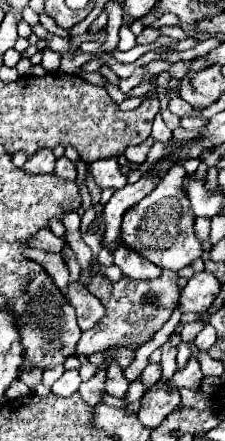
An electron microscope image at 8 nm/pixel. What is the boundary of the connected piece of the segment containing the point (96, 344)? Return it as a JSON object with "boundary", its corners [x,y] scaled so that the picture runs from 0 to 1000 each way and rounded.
{"boundary":[[[720,612],[711,630],[693,635],[587,635],[569,626],[542,626],[524,639],[489,639],[471,626],[427,621],[409,626],[391,658],[453,685],[471,707],[418,744],[364,753],[364,766],[347,776],[347,798],[382,807],[542,785],[613,794],[631,780],[676,771],[684,757],[738,735],[800,671],[791,621],[756,612]]]}

